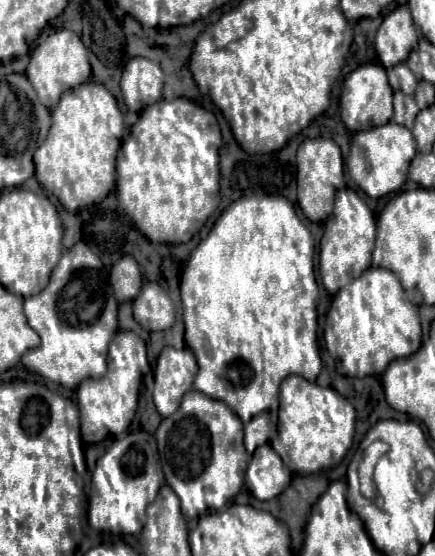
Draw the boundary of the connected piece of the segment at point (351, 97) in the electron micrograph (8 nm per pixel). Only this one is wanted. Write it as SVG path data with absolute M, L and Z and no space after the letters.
M362 65L354 69L346 81L340 95L340 117L350 131L364 131L372 127L380 127L392 119L392 87L388 85L388 77L384 67L380 65Z

